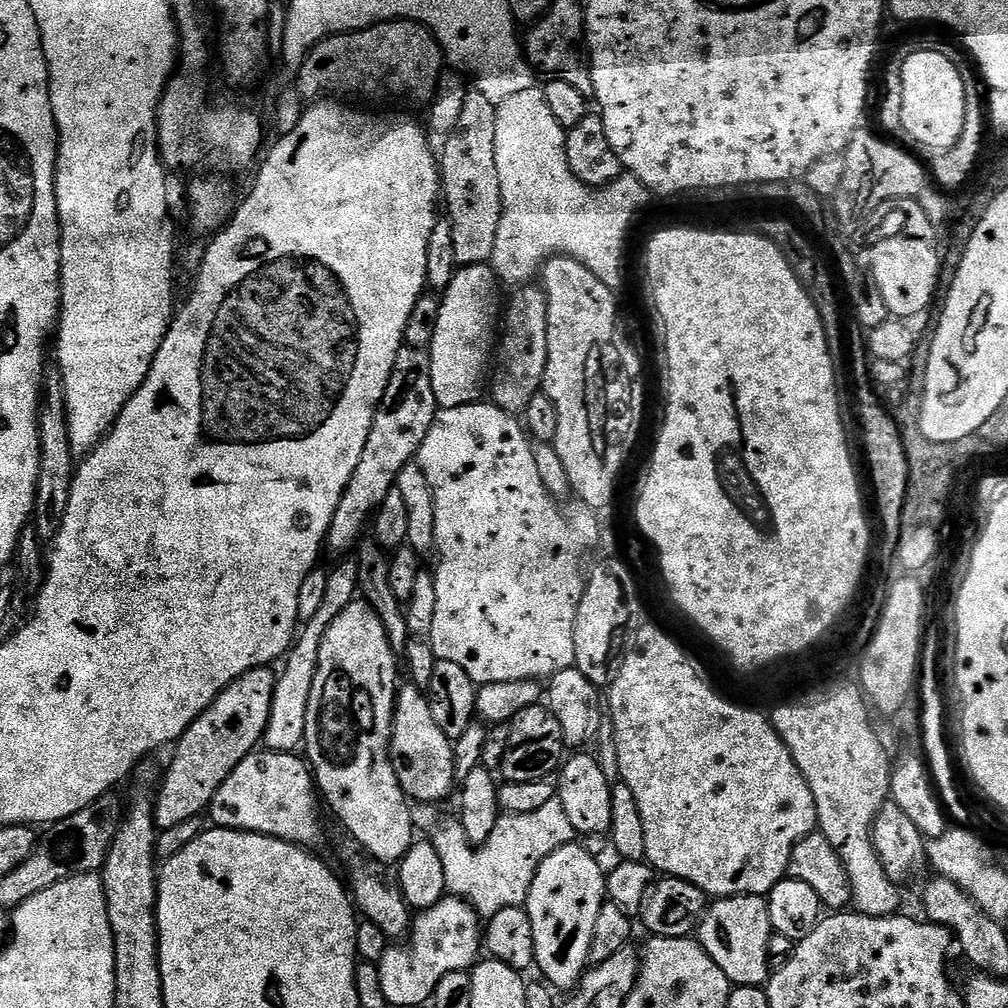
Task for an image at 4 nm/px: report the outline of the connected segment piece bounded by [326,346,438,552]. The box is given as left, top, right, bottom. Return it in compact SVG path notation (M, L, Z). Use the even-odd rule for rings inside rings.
M407 346L401 348L384 397L376 407L376 416L372 419L372 429L366 438L362 458L338 502L338 510L334 510L334 518L326 537L329 549L332 547L336 552L344 552L347 548L357 547L356 539L359 538L360 531L363 528L365 531L370 517L384 501L384 495L395 489L398 474L407 464L417 459L422 442L430 426L436 421L437 411L429 353Z

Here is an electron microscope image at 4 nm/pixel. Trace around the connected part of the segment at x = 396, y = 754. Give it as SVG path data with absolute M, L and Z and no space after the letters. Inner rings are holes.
M401 687L396 697L396 719L392 722L392 744L388 747L388 755L392 757L394 774L398 774L398 782L405 796L416 802L437 802L454 787L455 754L453 741L438 730L438 722L434 722L434 714L430 714L427 695L419 687Z

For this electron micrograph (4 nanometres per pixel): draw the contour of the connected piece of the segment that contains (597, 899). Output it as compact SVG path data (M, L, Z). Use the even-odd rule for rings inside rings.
M573 842L554 850L538 866L526 905L530 926L534 926L535 967L540 968L543 979L553 989L575 989L588 971L598 910L606 903L605 869L600 869L599 862L578 844Z

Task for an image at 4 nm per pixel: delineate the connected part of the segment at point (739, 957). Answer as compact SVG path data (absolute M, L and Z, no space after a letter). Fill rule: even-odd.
M726 896L705 911L698 925L698 943L714 958L718 970L734 986L764 986L770 979L769 946L773 935L768 901L762 896Z

